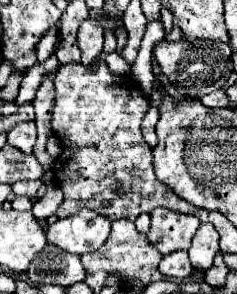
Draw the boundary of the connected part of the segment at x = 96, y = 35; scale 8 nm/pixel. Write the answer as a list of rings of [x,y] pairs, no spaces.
[[[85,19],[77,33],[77,45],[81,49],[81,63],[89,65],[103,51],[103,31],[95,21]]]

